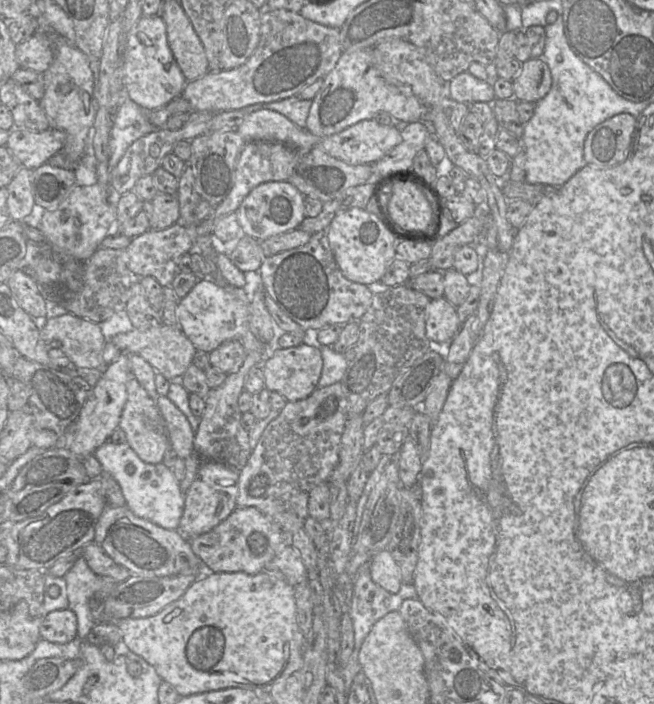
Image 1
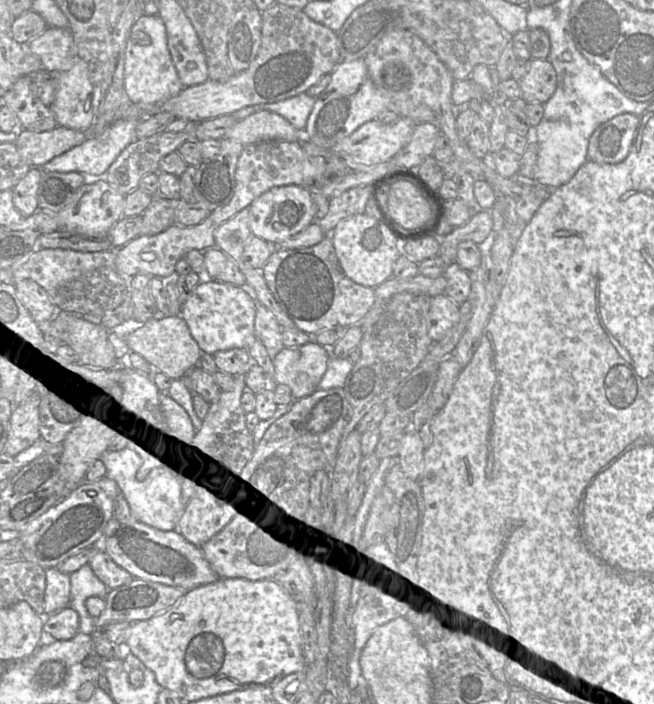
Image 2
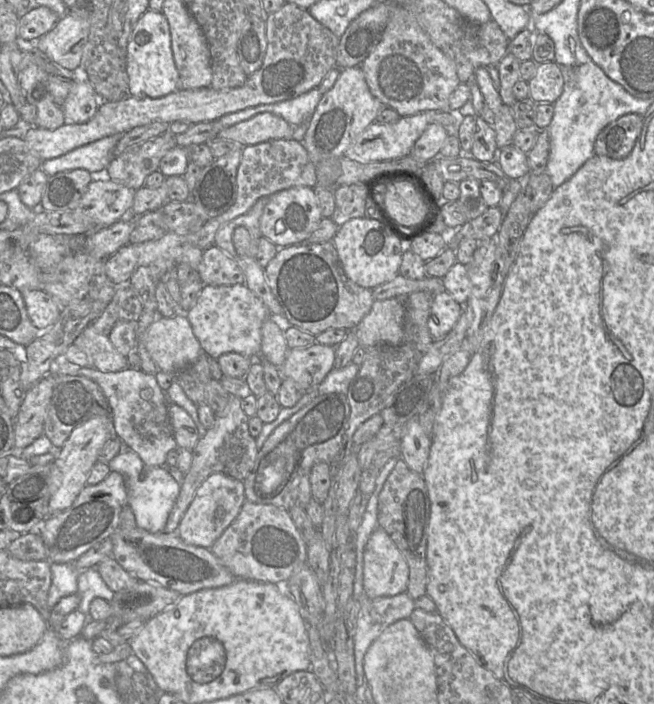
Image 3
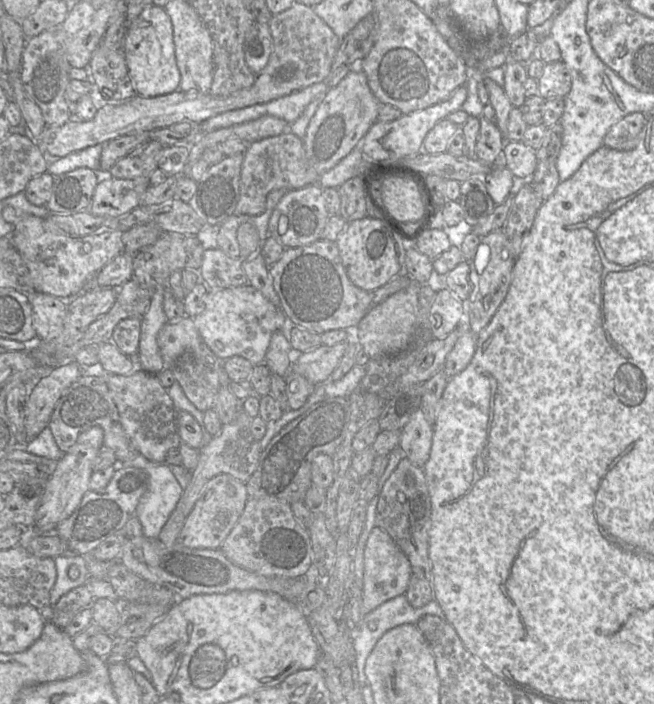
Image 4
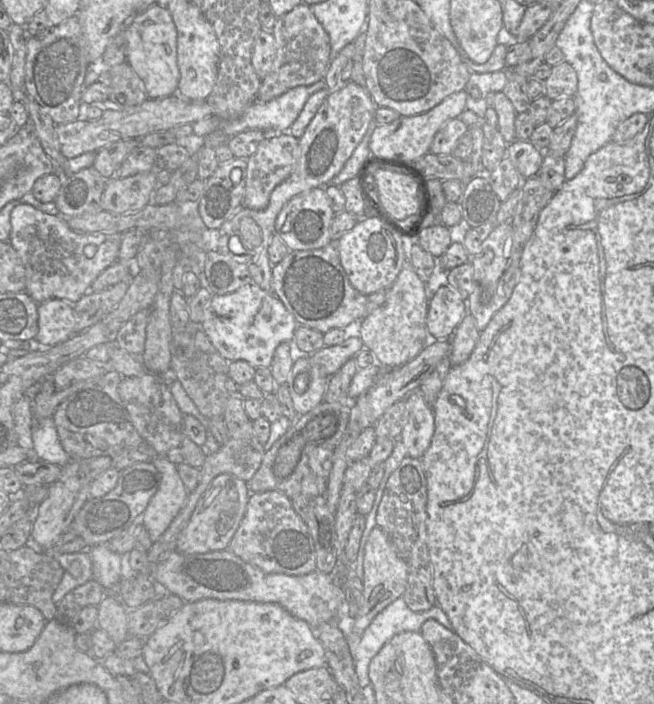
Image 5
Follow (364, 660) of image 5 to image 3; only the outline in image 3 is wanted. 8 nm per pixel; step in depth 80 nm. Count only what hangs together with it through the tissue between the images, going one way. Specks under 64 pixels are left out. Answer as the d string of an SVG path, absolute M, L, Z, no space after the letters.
M406 592L390 597L368 598L365 594L359 597L361 609L356 622L356 631L354 637L354 659L357 676L357 686L362 686L368 682L364 674L364 656L370 645L376 638L391 624L400 620L409 618L415 609L422 609L427 612L437 612L434 601L426 594L420 598L413 599Z

